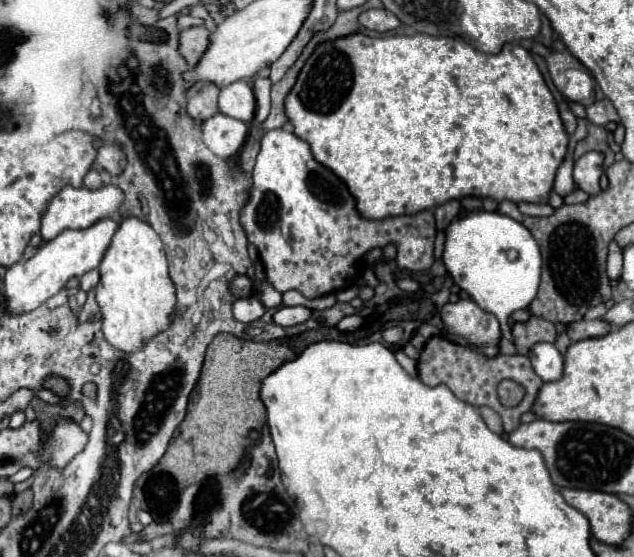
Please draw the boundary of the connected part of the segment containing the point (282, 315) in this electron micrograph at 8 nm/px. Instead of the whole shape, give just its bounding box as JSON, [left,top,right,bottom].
[272,306,310,326]

